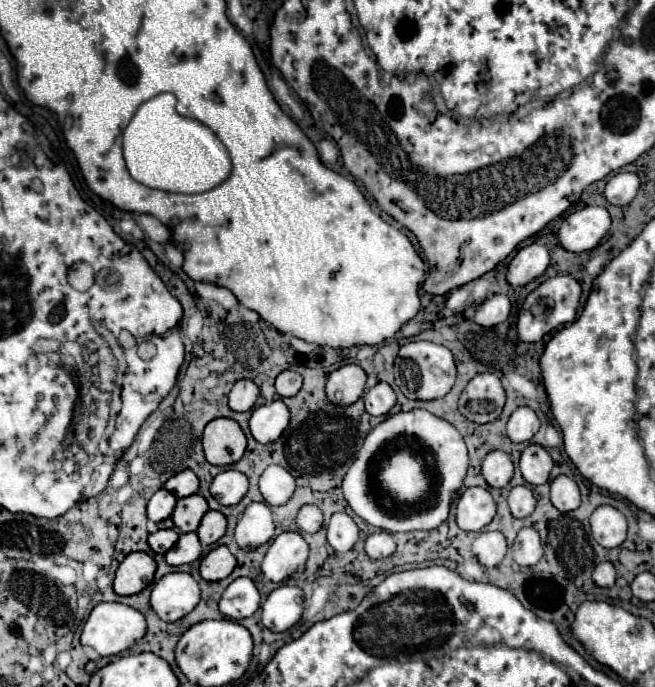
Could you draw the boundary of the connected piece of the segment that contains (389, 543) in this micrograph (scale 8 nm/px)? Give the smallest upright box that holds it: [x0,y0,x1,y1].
[366,532,396,558]

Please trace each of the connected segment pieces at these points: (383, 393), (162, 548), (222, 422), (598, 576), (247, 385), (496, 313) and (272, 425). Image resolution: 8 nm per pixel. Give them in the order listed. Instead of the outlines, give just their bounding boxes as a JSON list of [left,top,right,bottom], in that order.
[[364,382,396,416],[148,530,180,554],[202,418,246,466],[592,562,616,588],[230,380,260,410],[474,294,512,328],[250,400,290,444]]

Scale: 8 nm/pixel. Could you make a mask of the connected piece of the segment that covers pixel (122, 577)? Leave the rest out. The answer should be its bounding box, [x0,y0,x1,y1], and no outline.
[114,552,156,596]

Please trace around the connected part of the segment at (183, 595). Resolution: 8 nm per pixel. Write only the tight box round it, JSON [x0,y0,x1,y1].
[150,572,200,622]

